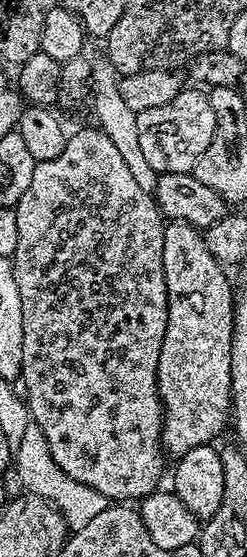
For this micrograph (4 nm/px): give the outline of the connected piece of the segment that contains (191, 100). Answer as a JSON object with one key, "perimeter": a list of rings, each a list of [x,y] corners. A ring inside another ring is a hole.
{"perimeter":[[[189,86],[177,93],[171,102],[163,102],[163,106],[155,106],[151,110],[137,113],[139,126],[139,147],[143,149],[143,158],[147,158],[147,166],[156,172],[170,172],[171,174],[192,173],[195,162],[211,146],[211,138],[215,138],[215,110],[211,110],[208,95],[200,87]]]}

